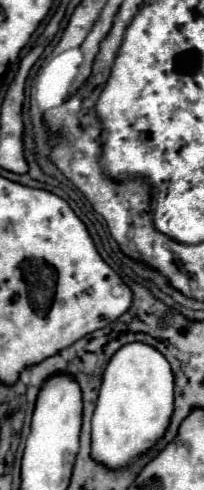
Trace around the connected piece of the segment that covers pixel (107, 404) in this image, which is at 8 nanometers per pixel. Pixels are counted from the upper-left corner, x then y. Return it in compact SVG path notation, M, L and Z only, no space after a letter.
M142 342L124 344L108 362L92 416L92 458L108 468L132 464L168 428L174 406L174 378L168 360Z

